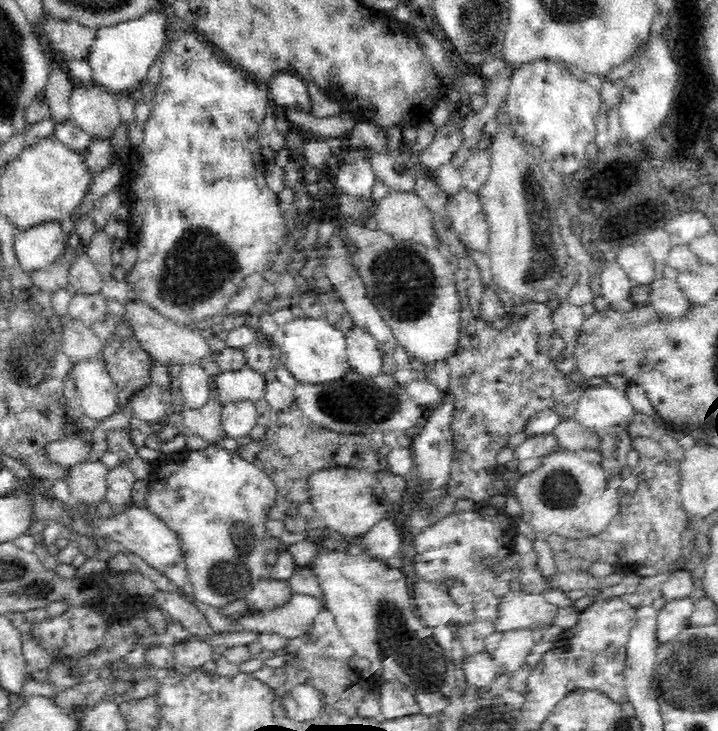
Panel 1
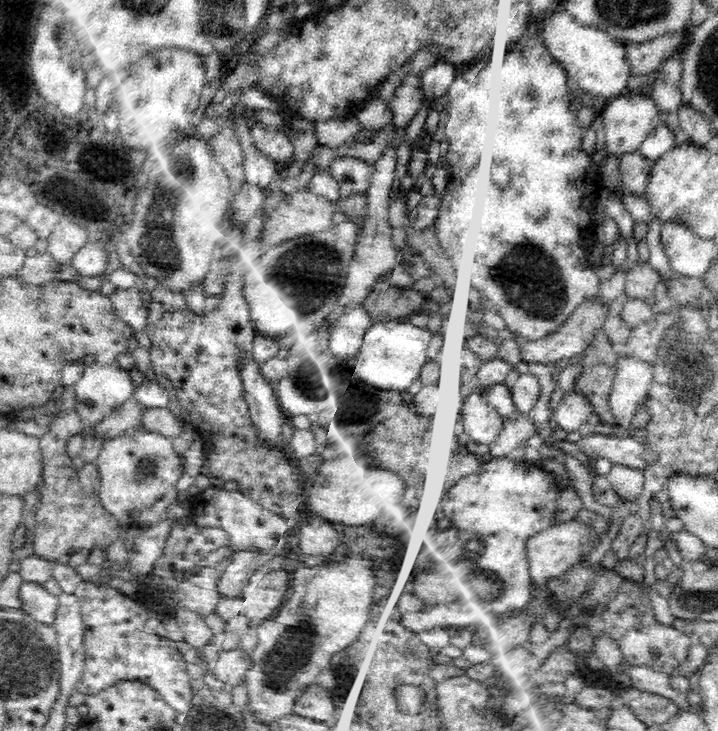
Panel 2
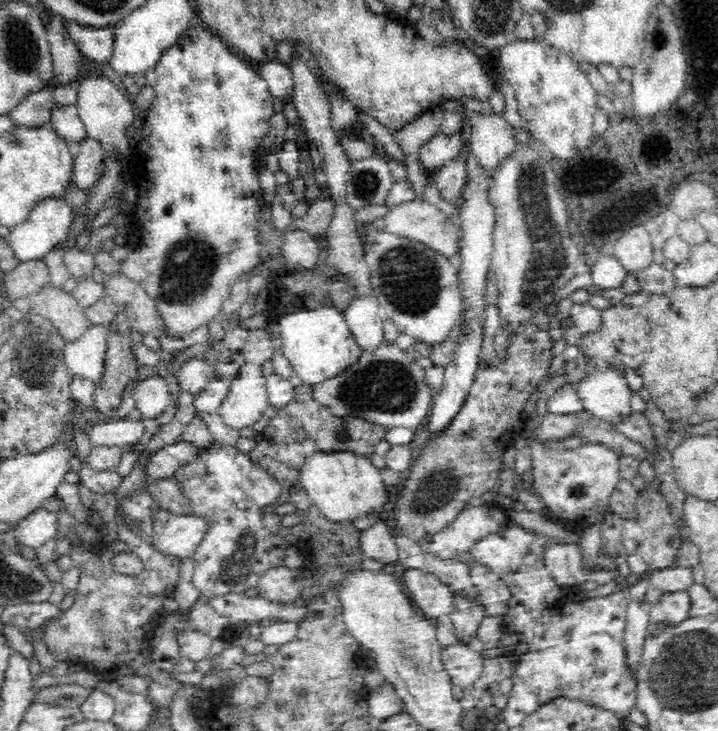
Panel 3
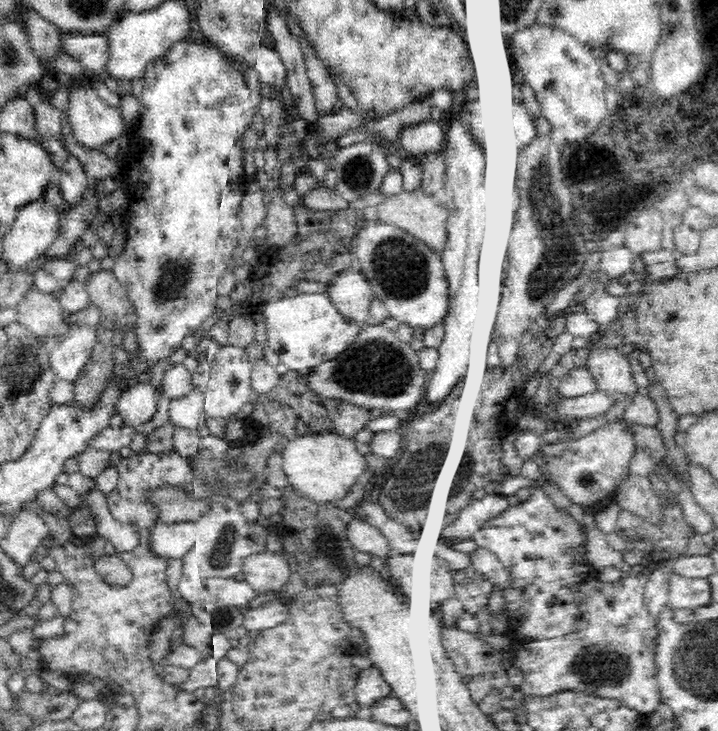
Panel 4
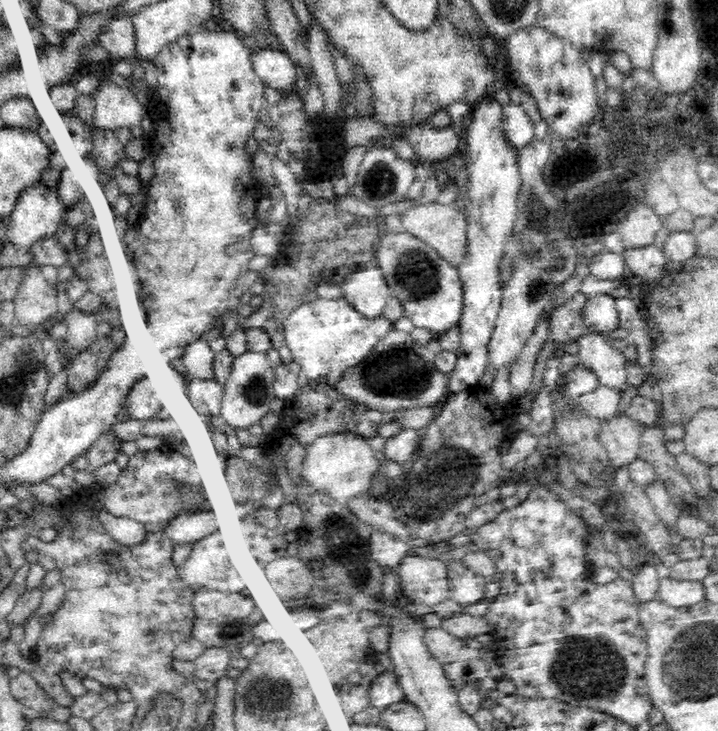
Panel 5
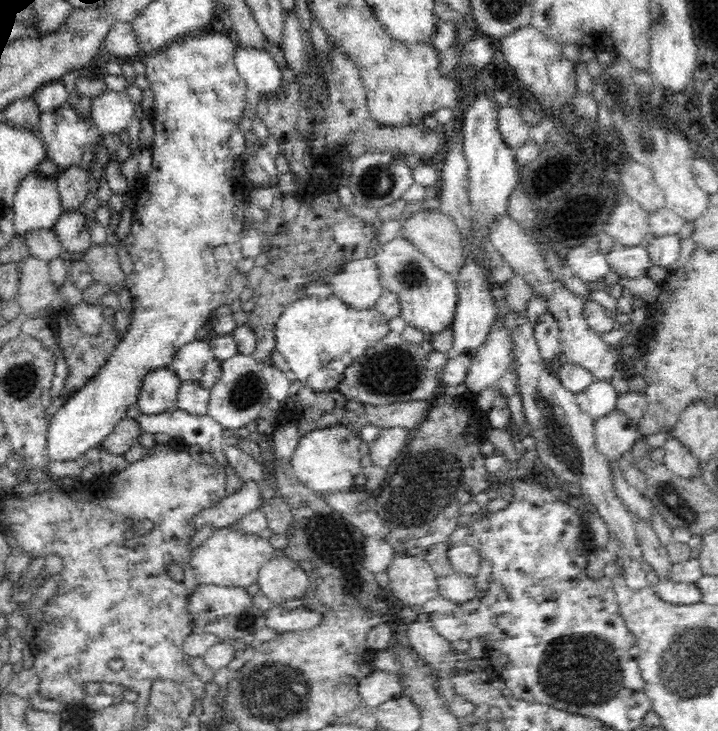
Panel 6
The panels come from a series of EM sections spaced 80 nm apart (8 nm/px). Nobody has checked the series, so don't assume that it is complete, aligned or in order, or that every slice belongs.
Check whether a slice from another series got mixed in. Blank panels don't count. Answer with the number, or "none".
none

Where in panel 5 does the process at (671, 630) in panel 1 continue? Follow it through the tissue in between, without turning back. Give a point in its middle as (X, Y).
(674, 594)

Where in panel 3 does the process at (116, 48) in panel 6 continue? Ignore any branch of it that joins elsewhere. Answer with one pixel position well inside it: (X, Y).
(96, 44)

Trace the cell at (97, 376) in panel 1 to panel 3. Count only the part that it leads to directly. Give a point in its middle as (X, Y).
(87, 360)

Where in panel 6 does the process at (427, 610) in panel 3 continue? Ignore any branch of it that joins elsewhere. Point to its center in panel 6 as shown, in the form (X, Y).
(411, 580)

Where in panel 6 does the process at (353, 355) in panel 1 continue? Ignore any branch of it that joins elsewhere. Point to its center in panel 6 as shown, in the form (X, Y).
(358, 284)

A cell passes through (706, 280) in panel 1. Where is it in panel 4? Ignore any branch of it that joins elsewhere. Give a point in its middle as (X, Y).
(717, 245)

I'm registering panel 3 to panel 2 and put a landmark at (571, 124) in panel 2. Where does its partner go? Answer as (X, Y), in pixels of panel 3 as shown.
(156, 110)

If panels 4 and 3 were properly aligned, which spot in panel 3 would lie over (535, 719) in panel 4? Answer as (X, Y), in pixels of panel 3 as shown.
(521, 729)

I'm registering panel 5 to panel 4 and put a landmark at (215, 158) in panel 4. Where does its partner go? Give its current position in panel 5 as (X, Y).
(232, 144)

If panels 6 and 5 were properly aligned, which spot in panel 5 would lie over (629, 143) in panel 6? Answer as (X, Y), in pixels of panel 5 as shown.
(638, 139)

